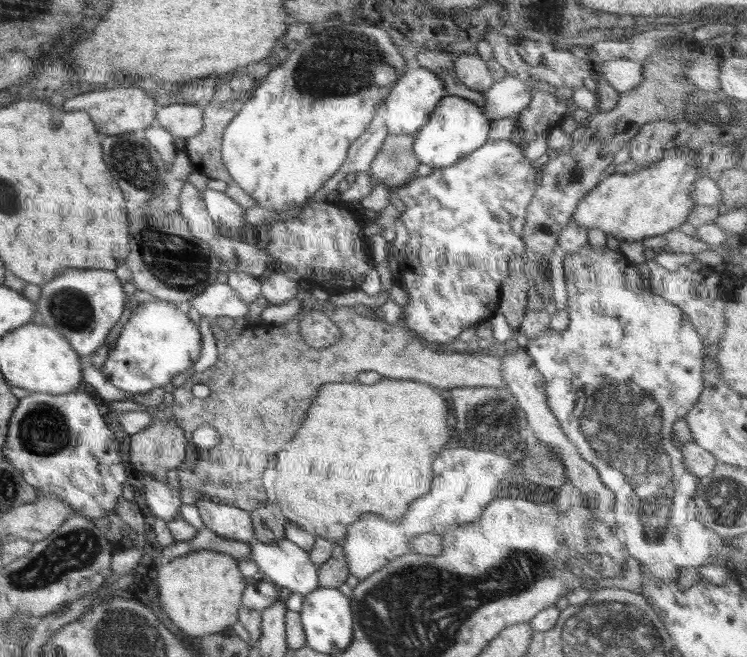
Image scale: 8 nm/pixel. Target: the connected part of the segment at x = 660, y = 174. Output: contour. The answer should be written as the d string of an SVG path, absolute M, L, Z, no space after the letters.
M667 142L665 155L650 166L628 175L616 172L608 176L578 203L572 220L588 231L591 228L602 230L620 242L643 240L680 227L696 205L691 198L691 186L694 181L708 176L707 169L697 164L693 150L691 144L675 147Z

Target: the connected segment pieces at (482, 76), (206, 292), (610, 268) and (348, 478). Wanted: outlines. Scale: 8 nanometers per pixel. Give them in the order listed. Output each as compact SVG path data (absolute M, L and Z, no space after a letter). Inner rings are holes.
M462 51L453 63L457 79L473 91L484 92L495 83L486 61L472 51Z
M216 281L207 286L198 296L188 300L184 307L190 306L189 302L201 316L213 320L218 316L230 316L230 318L248 316L248 304L239 297L239 294L231 286L228 286L228 283Z
M585 244L578 252L566 254L563 267L568 294L567 307L565 308L569 313L568 328L562 332L549 328L541 332L540 336L530 338L526 352L536 370L540 372L541 376L544 376L544 390L552 416L558 420L560 428L562 428L568 440L577 448L581 457L597 468L604 486L615 495L612 511L614 522L616 522L632 558L638 559L640 566L645 570L644 578L652 577L661 583L676 583L678 582L678 570L690 566L698 567L709 564L721 552L723 545L722 537L706 528L697 519L699 512L695 505L695 497L698 486L700 486L700 477L687 471L682 453L671 443L675 439L672 431L674 424L685 418L692 406L697 403L702 390L705 389L701 376L702 368L707 363L704 357L704 345L701 344L700 335L696 332L693 324L683 313L682 307L678 308L674 303L668 302L652 291L651 281L647 281L640 274L637 265L629 261L620 250L613 251L605 246L600 252L594 252L589 244Z
M382 378L380 382L372 385L366 385L348 381L338 381L336 383L327 383L320 388L318 395L314 397L304 424L295 432L294 440L290 442L290 446L286 446L280 454L278 454L277 479L275 480L276 500L280 510L288 520L296 523L300 528L306 530L316 537L325 538L330 541L340 541L346 539L347 531L350 526L363 518L365 514L376 514L383 516L390 522L400 522L409 509L411 502L428 494L432 488L432 464L435 461L436 454L444 448L444 444L448 442L448 408L444 398L439 390L428 384L416 380L401 380Z

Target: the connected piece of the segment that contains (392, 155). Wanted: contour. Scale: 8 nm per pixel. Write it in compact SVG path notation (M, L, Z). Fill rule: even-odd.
M414 132L388 135L380 153L370 163L370 175L375 176L383 186L395 189L416 178L416 167L420 162L413 150L415 136Z

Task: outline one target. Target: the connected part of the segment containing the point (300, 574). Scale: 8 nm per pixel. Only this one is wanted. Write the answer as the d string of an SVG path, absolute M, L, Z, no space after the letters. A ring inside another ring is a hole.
M252 538L250 560L258 565L260 571L276 583L278 587L288 588L305 597L319 587L317 566L309 559L309 552L283 538L278 542L265 543Z

